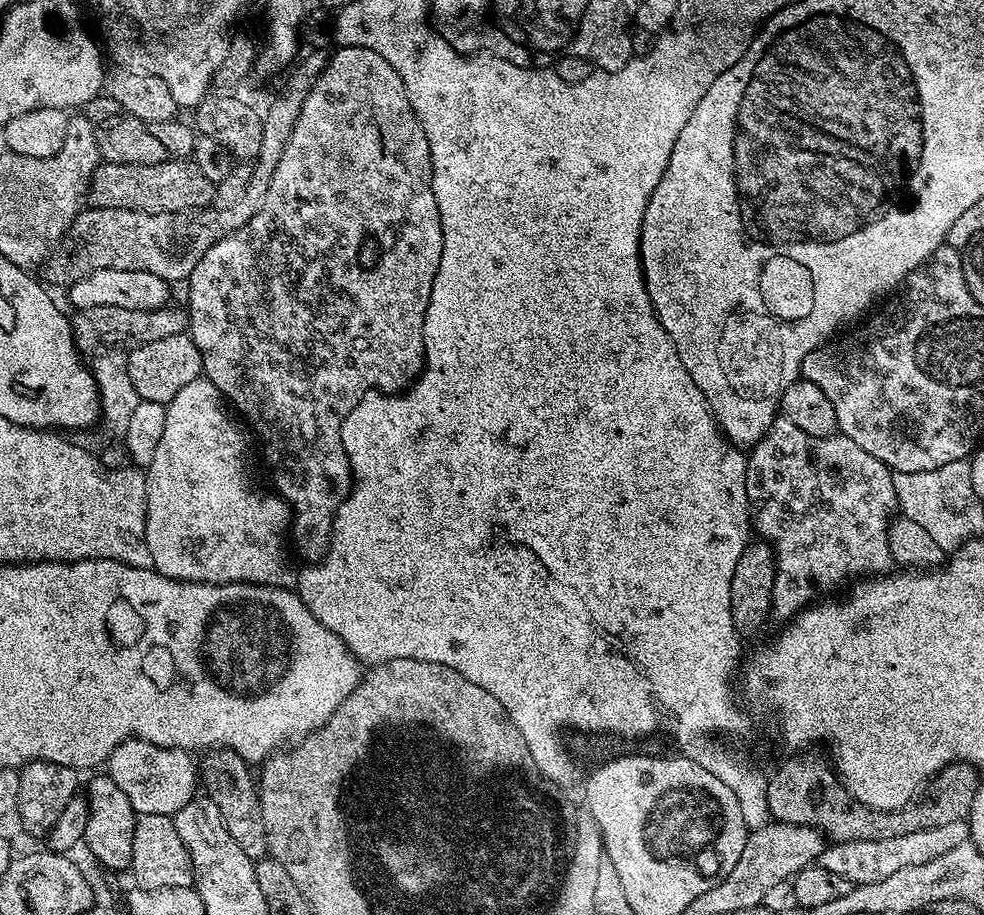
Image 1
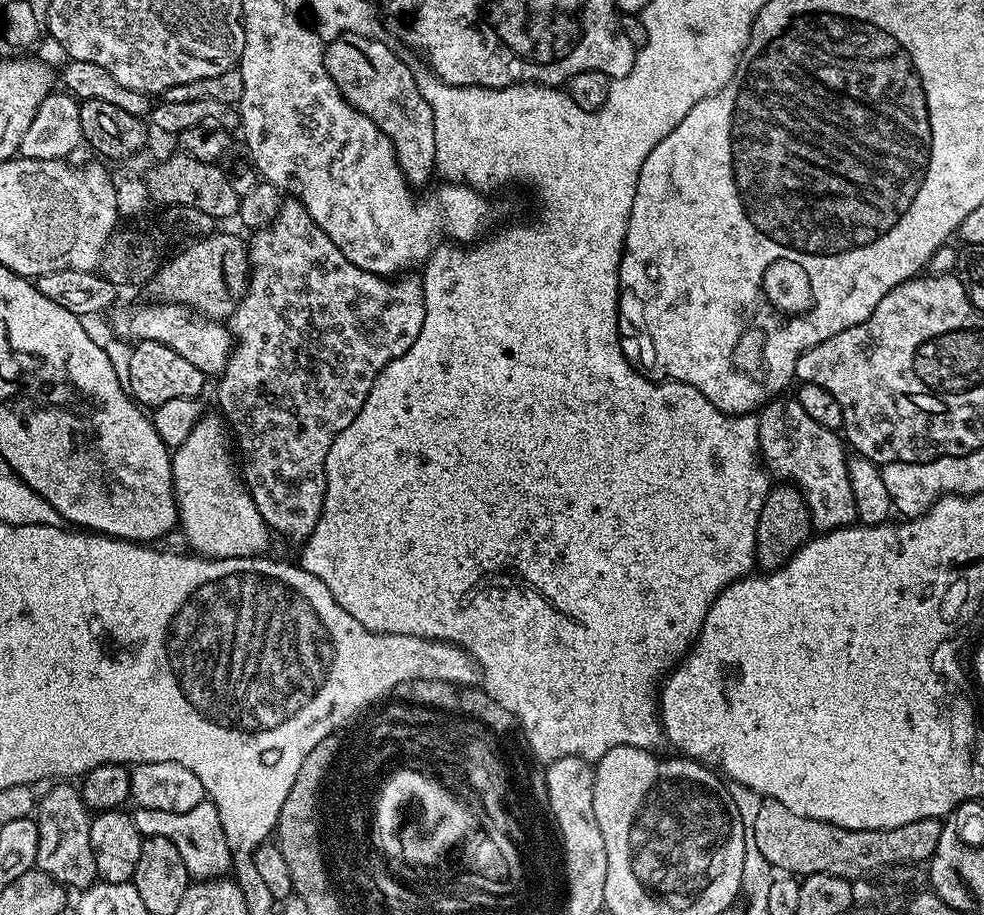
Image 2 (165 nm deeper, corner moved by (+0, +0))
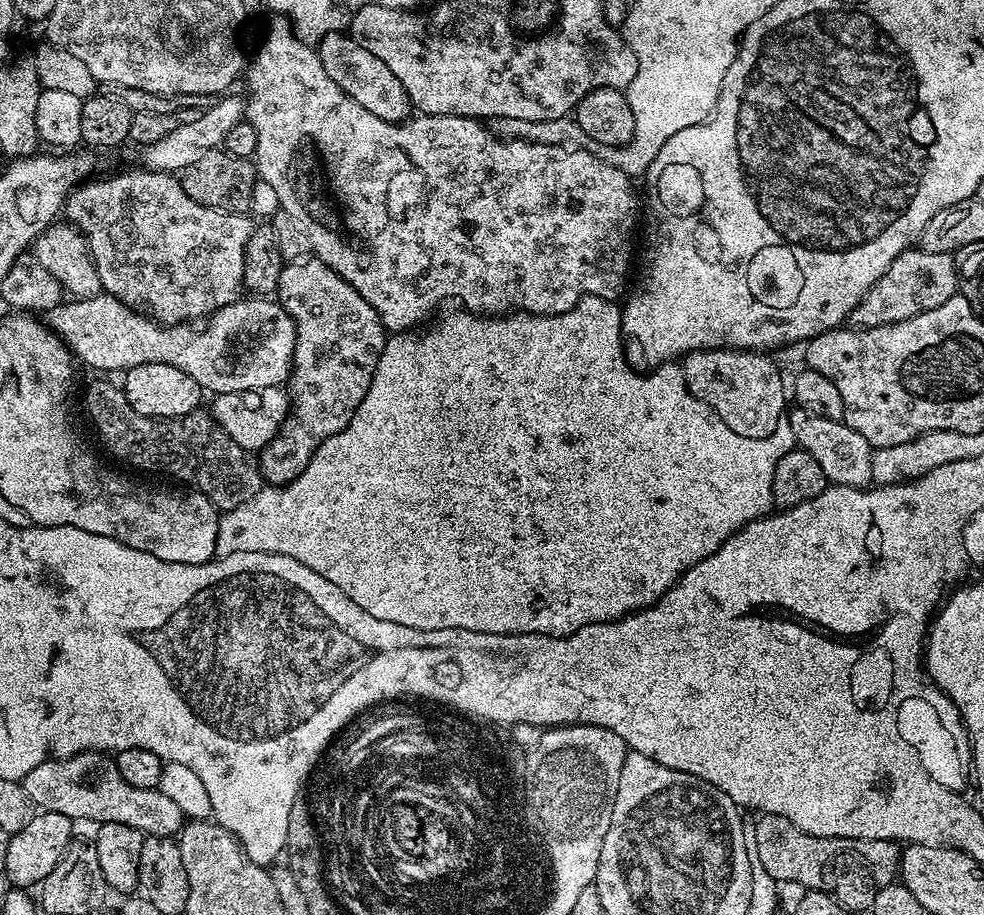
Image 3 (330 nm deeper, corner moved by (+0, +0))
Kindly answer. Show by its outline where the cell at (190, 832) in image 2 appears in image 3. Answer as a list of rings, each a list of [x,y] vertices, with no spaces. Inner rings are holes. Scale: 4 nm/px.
[[[79,752],[67,760],[44,760],[42,766],[34,766],[22,781],[26,794],[37,809],[66,814],[73,822],[93,820],[93,825],[122,822],[122,826],[134,826],[145,836],[175,837],[186,823],[184,811],[162,794],[159,788],[138,790],[118,774],[118,766],[111,755],[103,752]]]

